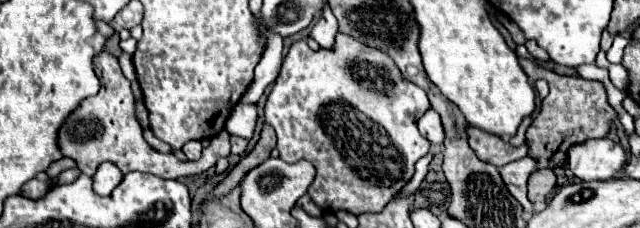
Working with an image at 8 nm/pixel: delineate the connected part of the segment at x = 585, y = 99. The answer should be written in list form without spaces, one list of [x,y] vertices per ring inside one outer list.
[[[520,56],[518,62],[530,82],[546,80],[550,86],[550,94],[542,100],[542,108],[538,116],[526,130],[528,156],[538,162],[538,170],[568,168],[568,150],[576,144],[584,144],[586,140],[604,138],[610,132],[610,124],[618,118],[606,100],[606,90],[602,88],[600,82],[574,78],[574,76],[560,76]]]

